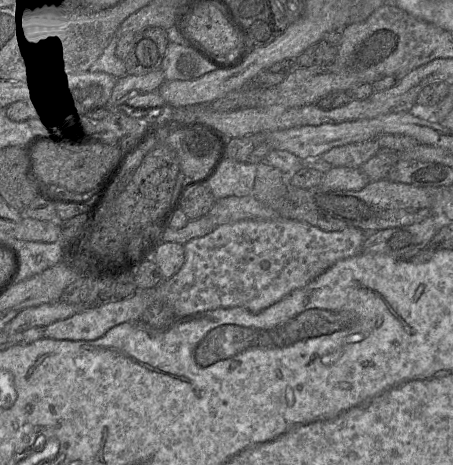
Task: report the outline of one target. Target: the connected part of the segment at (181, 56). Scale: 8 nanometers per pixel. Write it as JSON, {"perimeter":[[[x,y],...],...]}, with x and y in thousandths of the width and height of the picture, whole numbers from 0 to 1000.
{"perimeter":[[[373,90],[355,151],[364,172],[428,172],[477,144],[408,95]]]}

